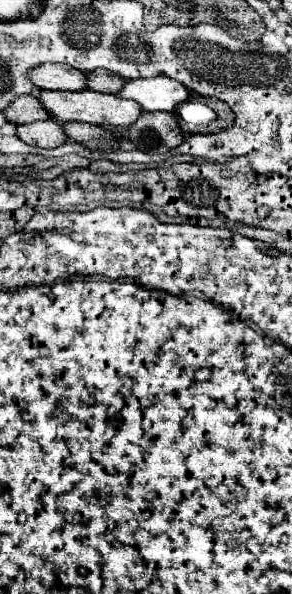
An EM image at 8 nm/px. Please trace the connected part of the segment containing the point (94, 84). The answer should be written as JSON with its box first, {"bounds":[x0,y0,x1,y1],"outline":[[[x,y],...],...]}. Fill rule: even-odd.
{"bounds":[87,70,123,94],"outline":[[[93,70],[87,74],[87,88],[93,92],[105,92],[105,94],[117,94],[123,86],[123,78],[119,78],[113,72],[107,70]]]}

